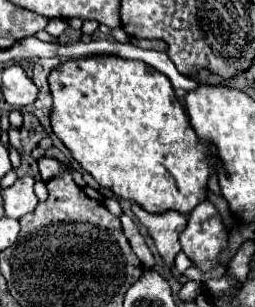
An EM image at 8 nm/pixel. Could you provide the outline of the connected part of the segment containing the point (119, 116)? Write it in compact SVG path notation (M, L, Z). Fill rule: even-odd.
M104 54L68 60L56 66L48 76L48 84L54 100L50 112L52 132L100 186L110 188L120 198L140 204L152 214L166 210L188 214L196 204L206 200L204 190L210 172L214 172L214 158L208 156L206 146L200 144L182 102L176 98L170 80L162 72L140 60Z

